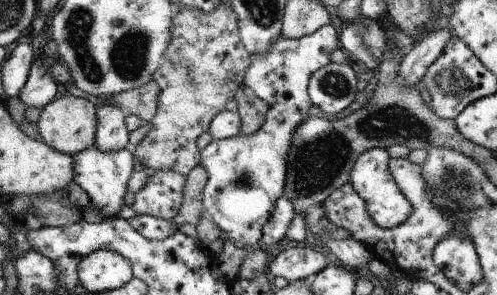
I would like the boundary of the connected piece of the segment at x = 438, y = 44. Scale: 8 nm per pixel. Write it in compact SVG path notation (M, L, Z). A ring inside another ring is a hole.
M449 27L429 33L402 58L398 66L398 78L403 85L417 85L454 36Z

